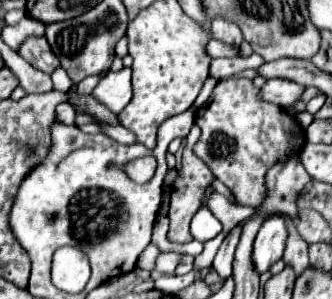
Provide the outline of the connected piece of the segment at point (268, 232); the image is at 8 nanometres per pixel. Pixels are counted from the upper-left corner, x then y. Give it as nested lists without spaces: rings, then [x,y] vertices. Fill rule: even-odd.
[[[272,216],[268,218],[262,228],[258,230],[258,236],[254,240],[252,250],[252,264],[258,274],[266,272],[274,262],[282,258],[286,246],[286,226],[284,216]]]

